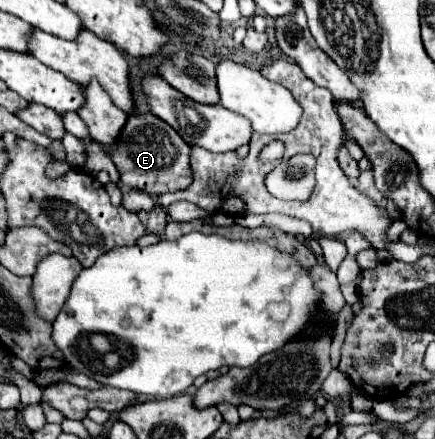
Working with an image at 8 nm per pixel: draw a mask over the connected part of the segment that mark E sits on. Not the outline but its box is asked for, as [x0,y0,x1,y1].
[107,113,191,197]

